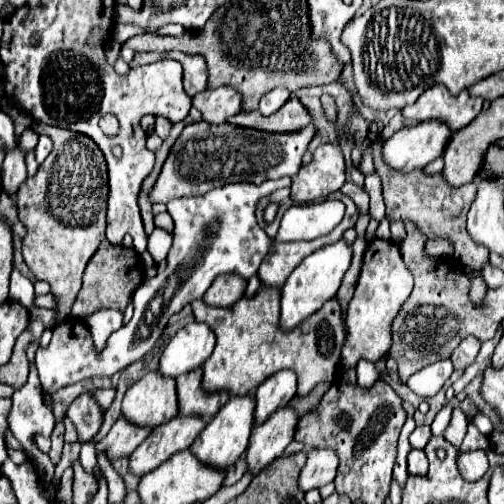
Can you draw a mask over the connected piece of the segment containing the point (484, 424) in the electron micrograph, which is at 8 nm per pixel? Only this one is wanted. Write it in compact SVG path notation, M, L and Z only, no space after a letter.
M480 412L474 415L473 422L478 430L486 436L491 435L494 431L494 426L490 419Z

